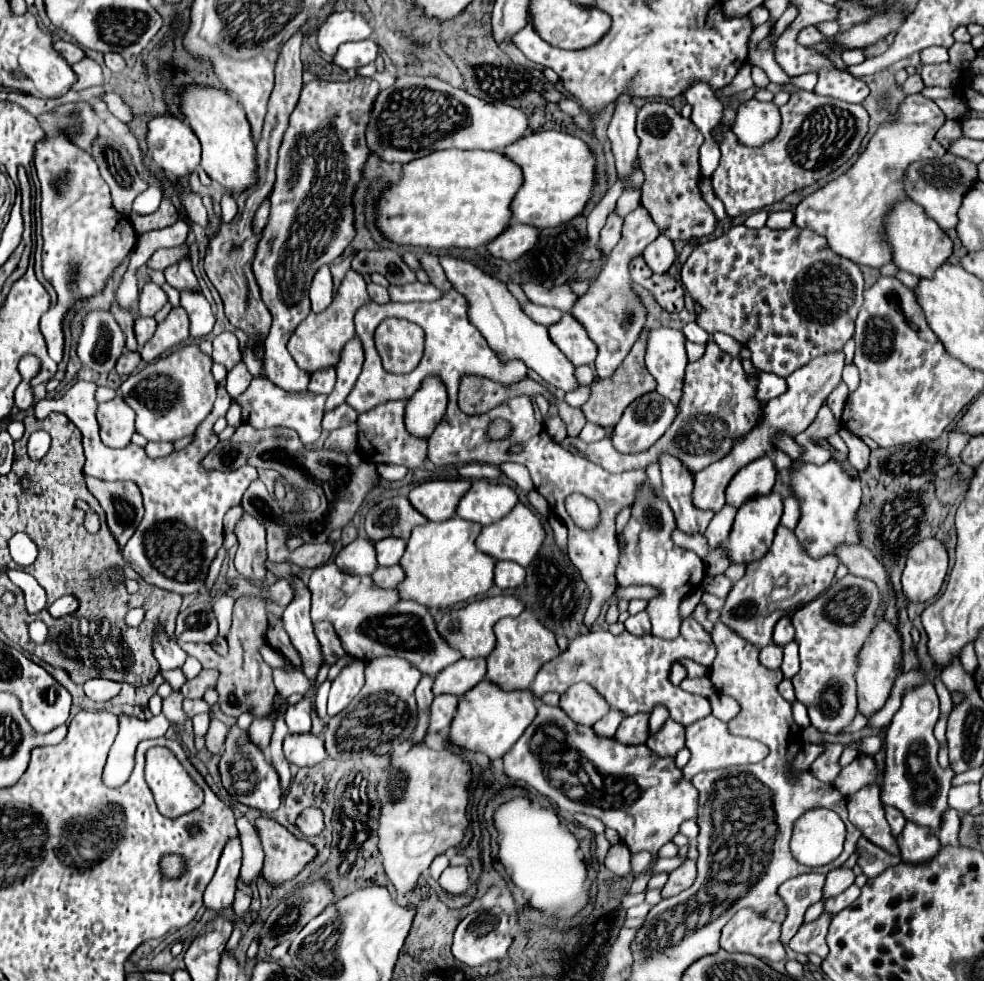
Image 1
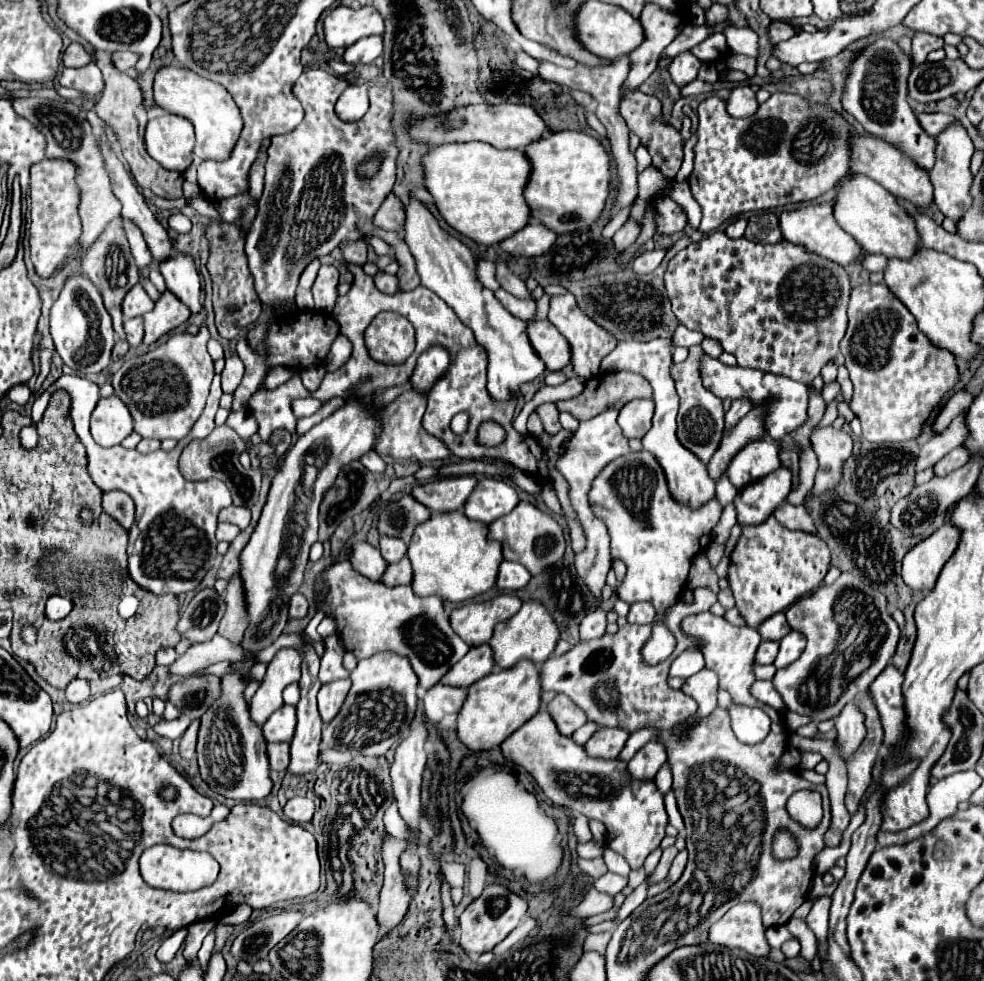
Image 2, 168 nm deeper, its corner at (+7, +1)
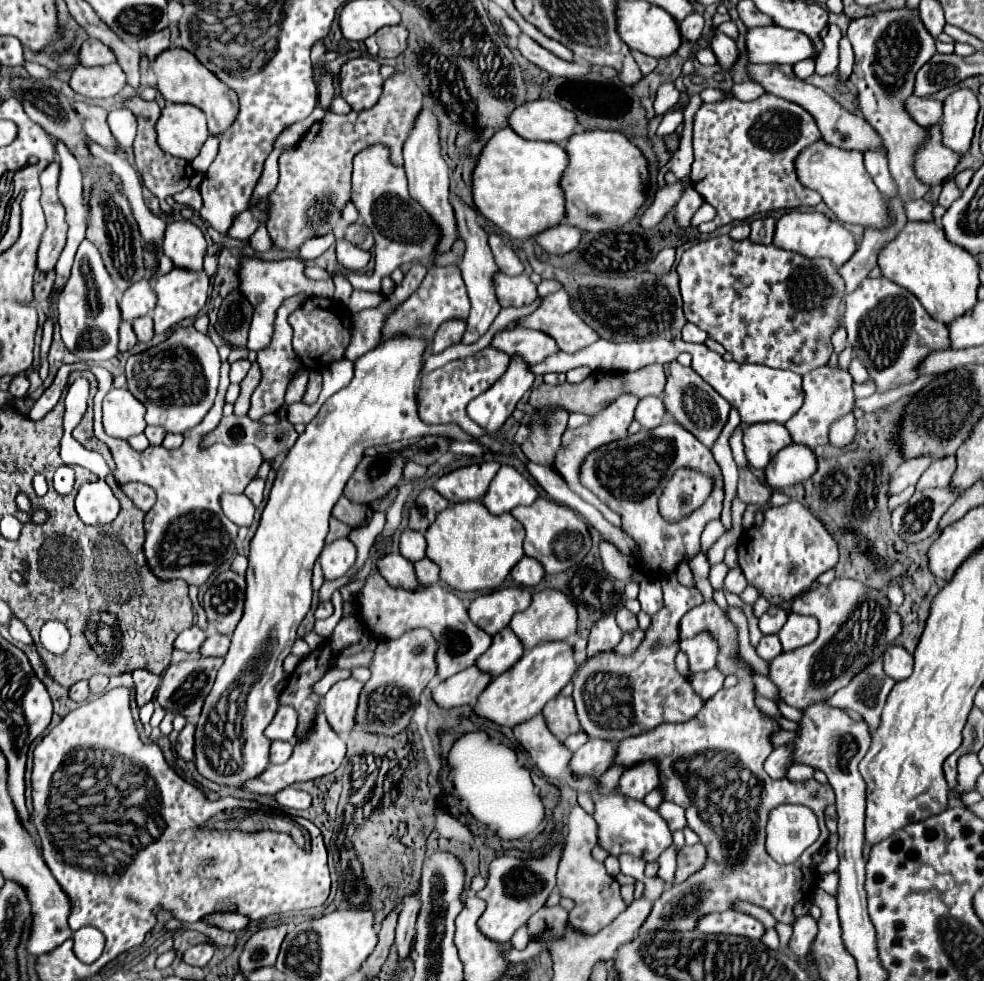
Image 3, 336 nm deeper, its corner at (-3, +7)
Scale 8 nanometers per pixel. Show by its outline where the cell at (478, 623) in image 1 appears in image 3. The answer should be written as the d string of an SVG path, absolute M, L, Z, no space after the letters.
M503 588L487 596L479 596L469 606L469 618L489 636L503 630L511 616L523 612L531 604L531 594L525 588Z

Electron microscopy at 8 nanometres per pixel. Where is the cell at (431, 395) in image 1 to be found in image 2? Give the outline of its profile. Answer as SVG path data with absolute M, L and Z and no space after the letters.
M431 346L425 350L415 366L415 372L411 376L413 390L417 392L429 392L429 388L435 384L435 378L443 374L449 366L449 354L443 350L443 346Z

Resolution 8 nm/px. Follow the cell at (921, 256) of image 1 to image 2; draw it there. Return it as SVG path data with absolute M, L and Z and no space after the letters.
M845 174L835 184L835 200L833 200L833 216L837 224L851 234L857 244L869 254L885 254L887 258L911 258L919 246L919 234L915 230L913 218L903 212L895 198L883 190L877 182L867 178L865 174Z

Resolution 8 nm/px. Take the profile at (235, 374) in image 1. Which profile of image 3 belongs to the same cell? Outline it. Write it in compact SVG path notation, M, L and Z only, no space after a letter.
M247 358L233 362L233 364L231 364L231 372L229 372L231 382L233 382L233 384L239 384L239 382L241 382L241 380L247 376L249 368L251 368L251 362L249 362Z

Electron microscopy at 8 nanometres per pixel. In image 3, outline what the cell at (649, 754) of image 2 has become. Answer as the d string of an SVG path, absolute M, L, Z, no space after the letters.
M645 760L643 764L633 764L625 768L619 780L619 790L627 796L643 800L653 788L659 786L659 768L657 760Z

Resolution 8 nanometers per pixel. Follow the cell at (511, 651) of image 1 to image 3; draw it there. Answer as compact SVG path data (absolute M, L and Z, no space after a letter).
M541 590L541 592L533 594L533 602L527 610L517 612L511 618L509 626L521 640L525 652L529 652L531 648L535 648L537 644L543 644L543 642L571 640L575 636L575 628L577 628L577 610L573 608L573 604L569 604L569 598L563 592Z

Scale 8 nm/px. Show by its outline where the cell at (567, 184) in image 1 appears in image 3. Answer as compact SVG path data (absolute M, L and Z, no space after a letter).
M575 132L565 144L565 152L569 164L561 176L561 190L565 194L565 212L571 226L585 232L601 232L619 228L637 214L645 202L647 162L639 148L635 148L621 132Z

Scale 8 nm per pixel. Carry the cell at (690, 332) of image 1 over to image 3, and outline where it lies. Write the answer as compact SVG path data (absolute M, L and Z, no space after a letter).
M685 324L683 328L683 336L681 336L685 342L705 342L709 338L707 332L703 332L699 326L695 324Z

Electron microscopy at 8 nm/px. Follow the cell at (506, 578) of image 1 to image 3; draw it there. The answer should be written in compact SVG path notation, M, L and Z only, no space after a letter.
M523 556L523 558L515 564L515 568L511 570L511 578L513 578L517 584L521 584L521 586L535 586L535 584L541 582L543 576L545 576L543 566L541 566L537 560L527 558L527 556Z

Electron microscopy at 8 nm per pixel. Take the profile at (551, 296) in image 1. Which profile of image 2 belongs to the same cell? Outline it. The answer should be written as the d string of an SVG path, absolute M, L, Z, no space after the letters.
M497 262L495 270L497 270L497 282L501 284L503 290L507 290L507 292L511 292L513 296L519 296L519 298L531 298L529 290L525 288L525 282L517 274L513 274L507 268L505 262Z

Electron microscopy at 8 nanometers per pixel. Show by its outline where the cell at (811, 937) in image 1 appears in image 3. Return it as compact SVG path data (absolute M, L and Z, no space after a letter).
M811 914L799 916L793 924L793 936L789 940L789 948L793 950L793 954L805 956L805 954L809 954L809 950L815 942L815 936L817 936L817 924L811 918Z

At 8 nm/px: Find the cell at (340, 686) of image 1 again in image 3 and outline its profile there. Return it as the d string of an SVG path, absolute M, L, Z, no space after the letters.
M347 678L337 682L323 700L323 710L325 716L331 724L331 728L341 734L341 732L351 732L355 726L355 708L357 708L357 698L361 692L363 684L355 678Z

